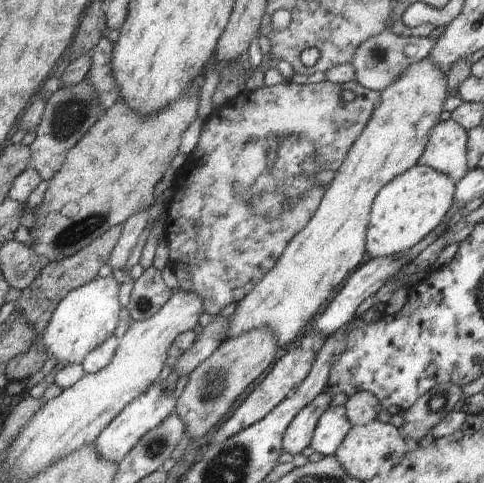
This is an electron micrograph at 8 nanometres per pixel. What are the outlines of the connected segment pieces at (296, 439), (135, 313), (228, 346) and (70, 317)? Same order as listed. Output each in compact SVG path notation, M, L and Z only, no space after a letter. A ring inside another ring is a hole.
M321 392L308 406L297 412L282 437L282 450L292 455L301 453L310 444L316 423L330 404L330 398Z
M151 266L134 282L130 301L126 304L131 320L143 321L152 318L162 311L173 294L163 282L161 272Z
M267 327L252 329L223 340L219 347L195 368L178 398L176 412L186 423L187 434L199 438L207 430L211 430L211 426L217 424L217 420L231 408L231 404L257 378L257 374L267 370L278 347L274 333Z
M113 276L98 277L86 286L73 290L59 304L44 335L44 346L56 360L55 370L68 363L82 364L89 352L104 344L115 334L121 321L124 303L120 301L121 285Z

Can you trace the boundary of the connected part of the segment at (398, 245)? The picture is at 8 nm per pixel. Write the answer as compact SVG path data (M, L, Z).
M415 164L381 188L368 213L364 250L372 258L394 256L425 238L452 206L454 182L442 173Z

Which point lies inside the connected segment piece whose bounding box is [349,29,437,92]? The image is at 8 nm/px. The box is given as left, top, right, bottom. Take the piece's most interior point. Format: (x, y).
(377, 62)

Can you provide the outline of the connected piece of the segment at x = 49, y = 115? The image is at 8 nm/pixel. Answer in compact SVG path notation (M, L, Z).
M88 79L75 85L67 87L60 86L48 100L42 122L35 129L36 139L30 144L34 159L32 168L37 170L45 181L50 182L62 171L63 166L66 164L67 156L70 155L70 151L99 123L99 120L105 116L105 114L106 110L102 106L100 93Z

